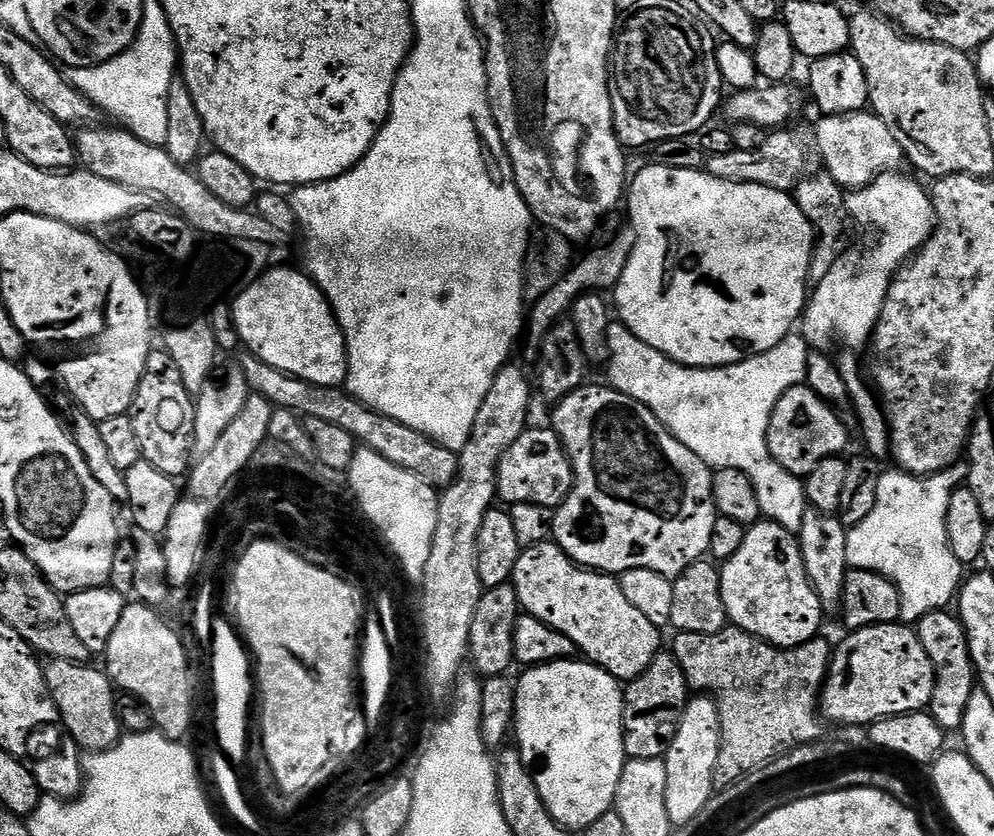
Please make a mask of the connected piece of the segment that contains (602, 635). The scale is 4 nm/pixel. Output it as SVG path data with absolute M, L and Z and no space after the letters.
M555 542L523 549L510 583L527 615L566 634L591 663L605 668L615 680L627 682L638 678L662 651L661 629L630 606L626 594L622 594L619 579L612 574L581 568Z

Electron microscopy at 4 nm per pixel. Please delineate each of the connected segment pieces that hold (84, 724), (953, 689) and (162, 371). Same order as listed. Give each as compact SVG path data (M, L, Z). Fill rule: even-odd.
M49 659L43 665L44 681L48 696L60 711L60 720L67 735L77 749L85 748L85 753L105 752L119 742L122 725L118 711L117 693L107 673L88 664L75 664L69 660Z
M941 610L926 614L915 621L916 637L922 642L922 650L926 650L926 658L934 666L934 694L930 698L927 711L938 722L945 733L963 729L966 718L966 706L970 703L970 694L978 690L976 668L972 664L970 646L966 638L964 624L959 615L952 610Z
M163 350L152 351L132 400L130 415L134 422L134 434L138 434L142 459L173 478L183 477L189 471L188 455L194 452L192 435L196 404L193 393L191 396L188 392L191 392L189 385L182 382L182 374L178 374L178 366L174 366L172 355Z

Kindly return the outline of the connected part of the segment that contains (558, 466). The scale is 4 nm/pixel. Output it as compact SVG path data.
M548 426L525 428L518 442L514 442L514 446L504 451L496 468L496 490L499 499L504 499L508 506L533 504L555 510L570 494L573 479L572 459L560 437Z

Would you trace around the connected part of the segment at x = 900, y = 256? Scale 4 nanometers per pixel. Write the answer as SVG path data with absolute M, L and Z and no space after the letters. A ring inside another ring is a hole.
M885 174L879 176L878 179L872 184L867 184L865 188L859 190L852 190L847 193L848 197L848 214L849 217L860 227L860 244L856 244L849 247L838 258L838 262L834 262L834 270L830 270L830 274L826 274L826 278L822 278L820 284L815 285L811 289L810 299L807 301L806 307L802 313L802 328L804 324L804 340L795 340L795 338L789 338L778 342L778 346L774 346L770 350L766 350L762 354L757 356L751 356L746 358L742 362L737 364L727 364L721 368L688 368L685 364L676 364L667 356L663 356L658 350L654 350L650 346L646 346L646 342L642 342L631 330L625 327L624 324L619 322L609 323L607 330L607 346L609 358L606 362L608 367L608 374L610 376L609 383L617 392L626 394L628 397L634 398L638 402L642 402L654 415L663 422L664 427L668 429L668 433L674 437L678 442L682 442L682 446L686 446L694 454L698 454L698 458L702 458L702 462L706 462L709 468L713 470L719 470L722 468L733 468L738 470L746 476L754 486L754 490L758 494L758 506L761 513L767 519L772 520L776 524L782 525L782 527L790 532L795 533L798 528L798 511L796 512L796 496L798 498L804 496L804 480L801 477L790 474L782 467L776 459L770 454L768 449L768 427L770 426L770 418L774 414L774 406L778 406L778 402L782 398L782 394L786 394L792 388L799 388L806 381L806 386L814 394L818 394L825 402L833 406L841 406L840 404L847 405L849 403L848 391L846 390L846 382L842 382L842 374L838 370L836 360L833 357L823 356L820 352L812 352L808 356L808 344L812 348L828 348L835 340L841 340L844 343L843 347L848 350L860 350L860 347L869 343L870 337L876 330L876 323L880 321L880 309L878 307L878 301L883 302L886 298L886 294L890 290L892 281L898 271L898 269L913 255L914 249L919 250L924 247L924 243L928 240L928 237L932 235L937 223L938 223L938 209L935 204L930 202L929 193L926 188L918 184L916 181L911 180L908 176L900 176L901 174Z

